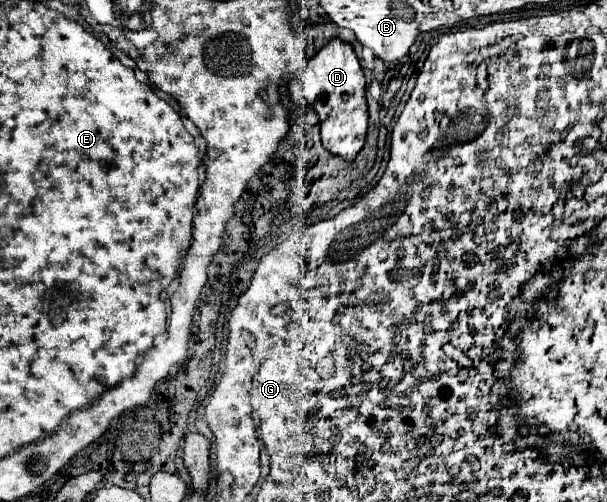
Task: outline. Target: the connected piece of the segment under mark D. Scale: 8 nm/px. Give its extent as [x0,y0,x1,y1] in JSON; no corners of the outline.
[299,39,369,161]

